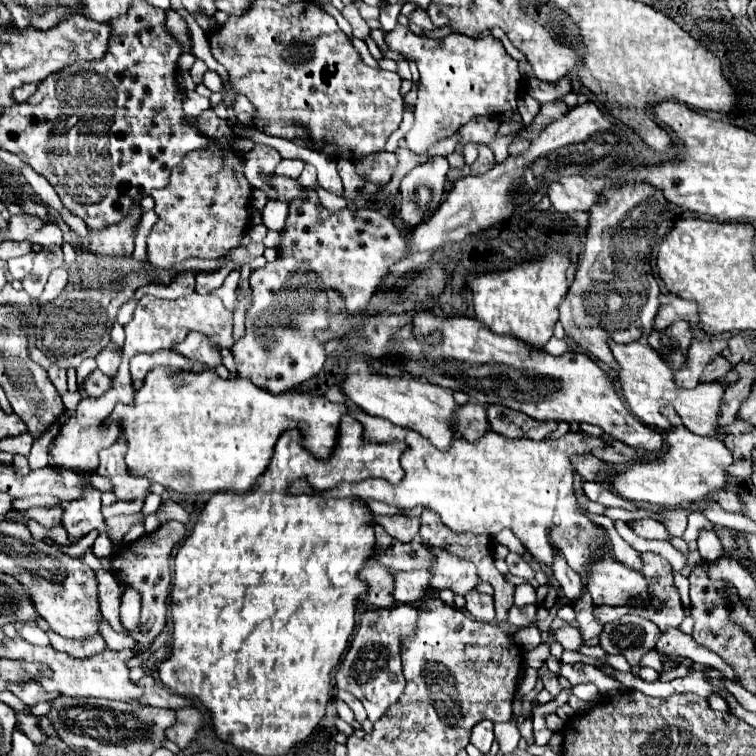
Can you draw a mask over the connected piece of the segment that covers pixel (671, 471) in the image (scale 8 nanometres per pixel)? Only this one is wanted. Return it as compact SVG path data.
M664 408L662 414L674 426L666 432L666 454L654 462L632 464L628 466L628 470L610 478L610 482L614 484L614 492L632 502L650 502L664 508L676 508L702 502L710 494L724 490L728 484L726 470L734 462L732 452L726 448L726 444L722 444L722 440L718 438L706 438L686 430L686 426L680 424L682 420L678 418L678 414L674 414L672 408Z

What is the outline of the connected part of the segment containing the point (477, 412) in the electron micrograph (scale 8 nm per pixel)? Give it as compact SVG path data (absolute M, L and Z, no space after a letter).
M468 402L464 406L458 406L456 410L456 432L464 436L468 442L476 442L482 434L490 430L488 418L486 418L486 408L476 402Z

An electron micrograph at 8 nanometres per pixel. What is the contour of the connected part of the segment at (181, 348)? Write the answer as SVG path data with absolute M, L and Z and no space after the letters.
M190 332L184 342L174 346L174 352L178 352L180 356L184 356L192 362L206 364L210 368L220 366L220 354L216 352L216 346L210 344L208 338L204 338L202 334L196 334L196 332Z

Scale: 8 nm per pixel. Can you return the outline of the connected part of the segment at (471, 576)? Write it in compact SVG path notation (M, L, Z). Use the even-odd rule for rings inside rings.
M434 548L436 564L432 568L432 588L448 588L454 594L466 594L478 584L478 572L470 560L458 558L456 554L450 554L446 550Z

